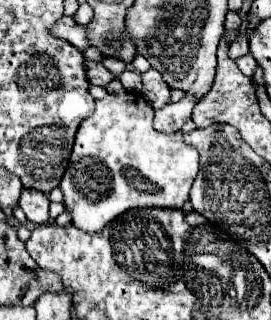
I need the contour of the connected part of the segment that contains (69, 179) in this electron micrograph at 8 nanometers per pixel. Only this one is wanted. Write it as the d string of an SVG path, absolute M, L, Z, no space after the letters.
M122 92L122 94L106 94L102 100L96 100L96 110L88 116L74 140L72 156L60 188L64 192L64 206L72 212L72 224L84 232L98 232L110 220L124 214L130 208L182 208L188 200L190 186L198 174L198 152L188 146L180 132L162 134L152 126L154 108L144 100L142 94Z

